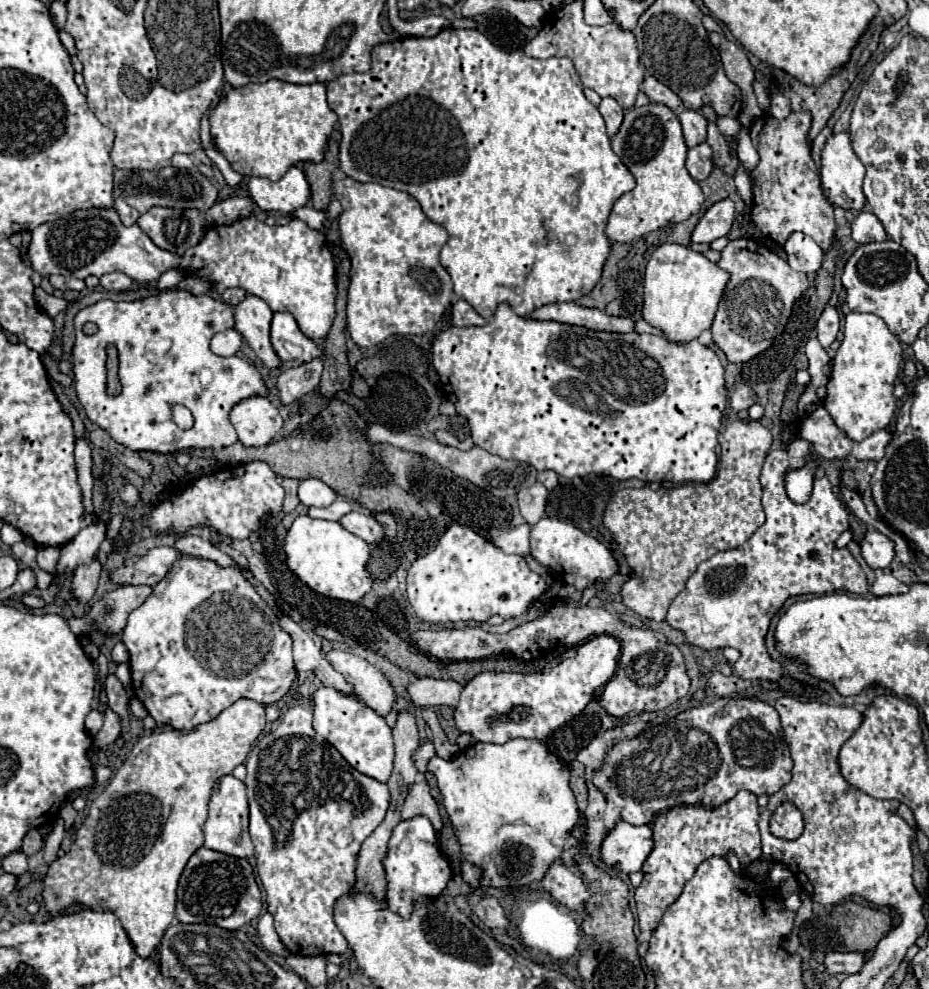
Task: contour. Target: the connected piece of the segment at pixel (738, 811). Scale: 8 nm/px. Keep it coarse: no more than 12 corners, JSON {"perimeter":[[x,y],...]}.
{"perimeter":[[758,803],[674,807],[652,825],[636,889],[652,931],[696,867],[736,851],[762,859]]}

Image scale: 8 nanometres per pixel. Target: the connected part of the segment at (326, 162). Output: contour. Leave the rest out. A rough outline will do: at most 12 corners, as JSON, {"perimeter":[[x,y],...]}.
{"perimeter":[[334,131],[320,163],[304,163],[314,209],[330,203],[340,133]]}

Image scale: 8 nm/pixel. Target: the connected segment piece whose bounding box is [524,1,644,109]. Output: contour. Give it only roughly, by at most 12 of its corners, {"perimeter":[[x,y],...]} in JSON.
{"perimeter":[[552,13],[528,57],[570,57],[584,87],[630,109],[644,81],[636,39]]}

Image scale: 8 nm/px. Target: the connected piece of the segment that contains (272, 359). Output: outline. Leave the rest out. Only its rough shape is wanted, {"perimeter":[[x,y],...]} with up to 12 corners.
{"perimeter":[[246,295],[234,329],[266,367],[284,363],[270,343],[272,309]]}

